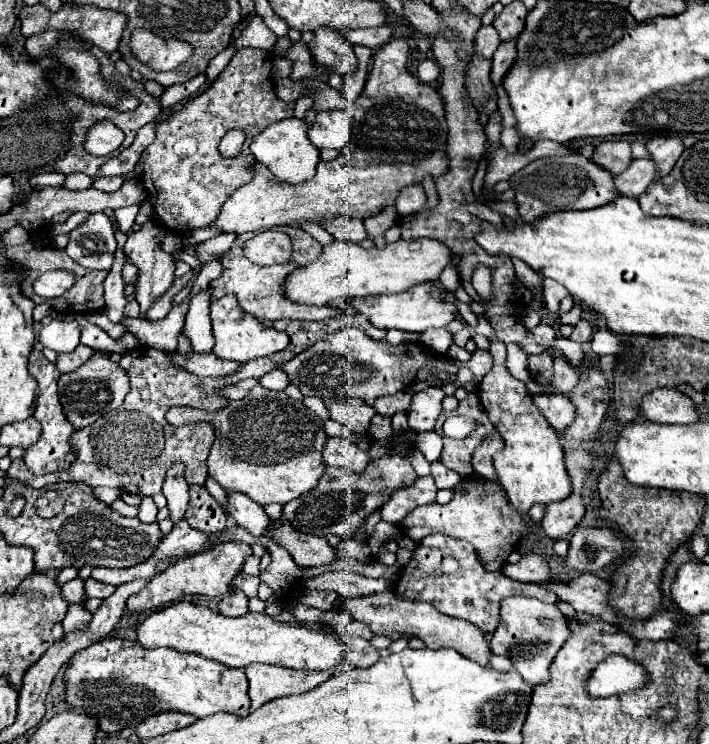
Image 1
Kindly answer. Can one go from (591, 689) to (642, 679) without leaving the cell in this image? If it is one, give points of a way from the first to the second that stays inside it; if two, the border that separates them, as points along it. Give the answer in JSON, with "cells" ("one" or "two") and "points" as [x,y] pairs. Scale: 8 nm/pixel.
{"cells":"one","points":[[616,681]]}

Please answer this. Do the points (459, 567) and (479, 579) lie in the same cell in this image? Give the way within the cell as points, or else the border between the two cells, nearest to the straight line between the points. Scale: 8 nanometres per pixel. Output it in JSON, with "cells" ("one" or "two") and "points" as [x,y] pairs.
{"cells":"one","points":[[469,575]]}

